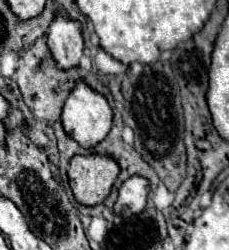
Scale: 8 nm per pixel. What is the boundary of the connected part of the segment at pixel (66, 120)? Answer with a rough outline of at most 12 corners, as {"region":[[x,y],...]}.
{"region":[[78,81],[62,123],[82,147],[112,127],[102,93]]}

